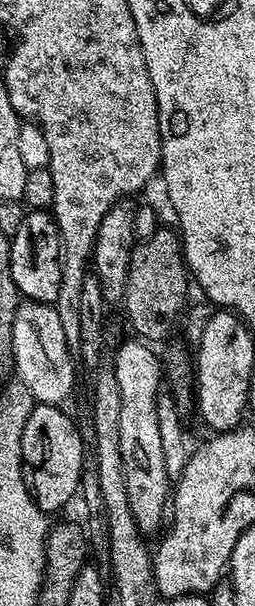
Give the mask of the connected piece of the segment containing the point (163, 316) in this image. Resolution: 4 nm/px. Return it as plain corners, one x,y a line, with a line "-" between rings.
160,226
148,240
136,247
129,262
127,290
123,294
122,307
127,307
127,320
136,337
144,341
159,340
167,336
181,320
186,305
186,284
189,279
187,261
183,259
183,245
178,231
170,232

